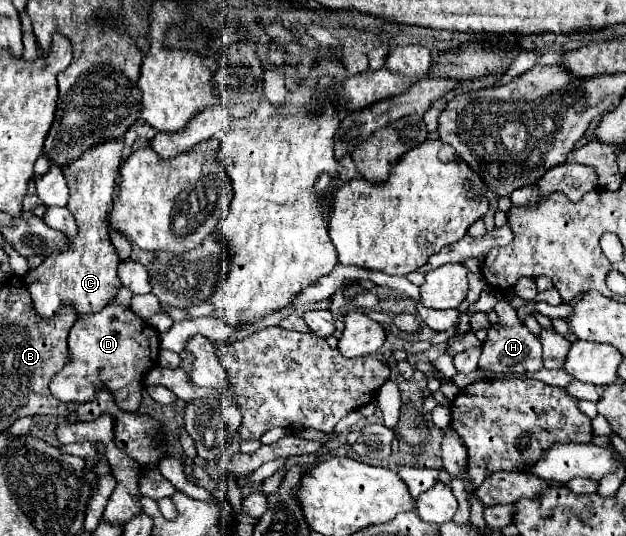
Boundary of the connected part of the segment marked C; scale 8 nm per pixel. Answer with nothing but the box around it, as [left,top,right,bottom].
[24,142,122,318]

